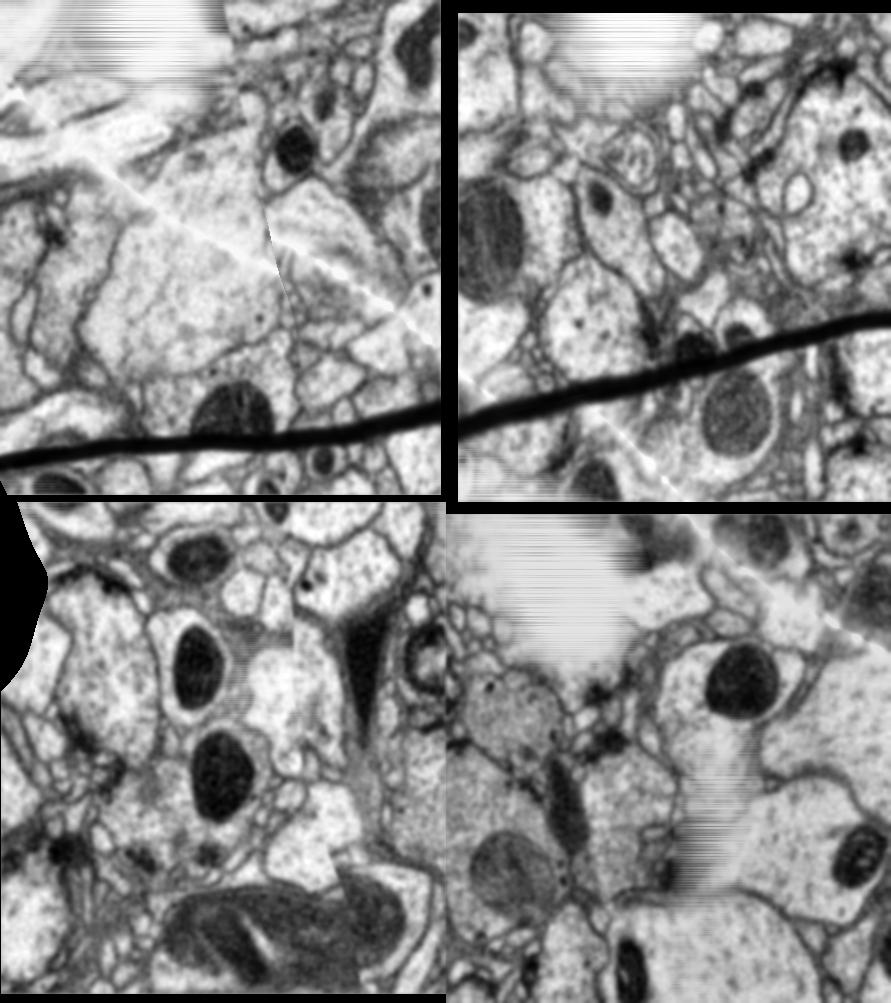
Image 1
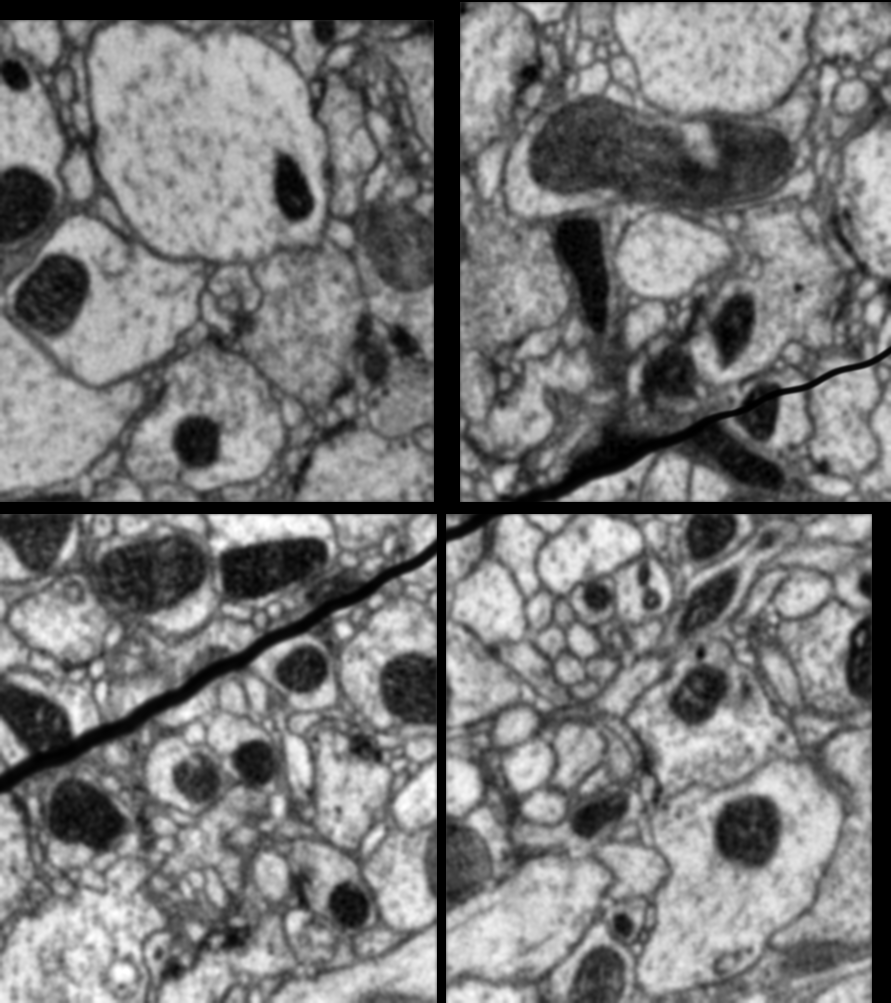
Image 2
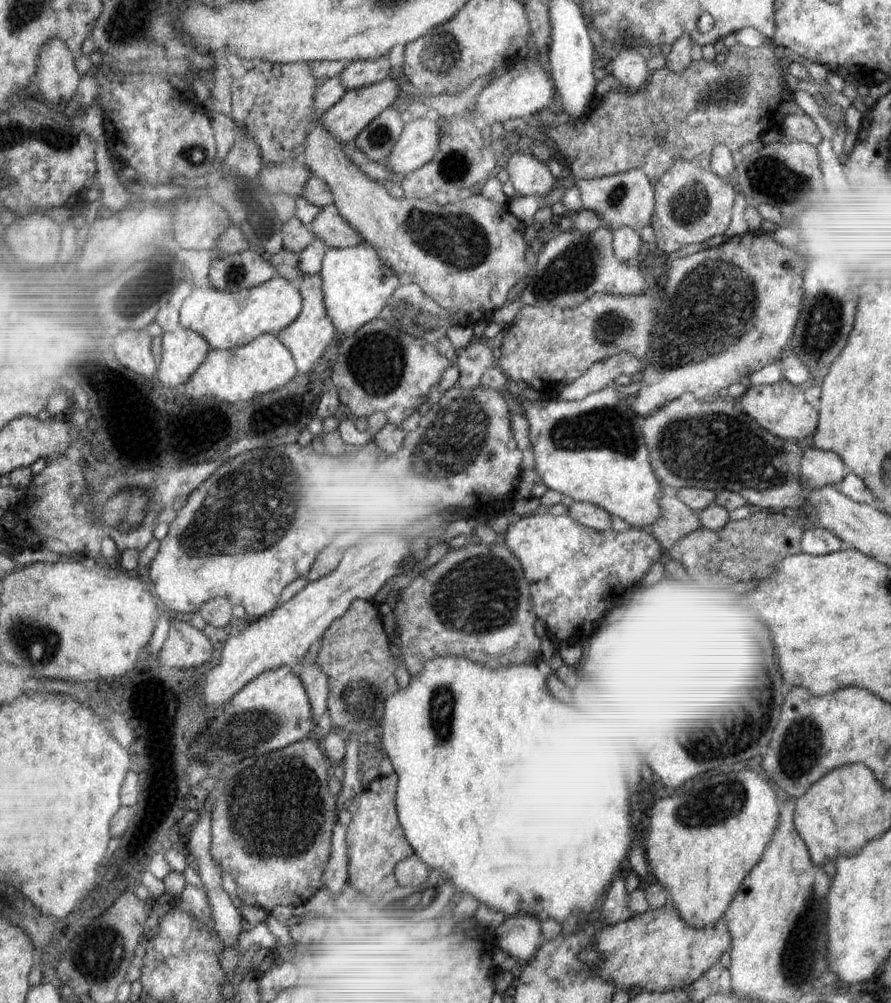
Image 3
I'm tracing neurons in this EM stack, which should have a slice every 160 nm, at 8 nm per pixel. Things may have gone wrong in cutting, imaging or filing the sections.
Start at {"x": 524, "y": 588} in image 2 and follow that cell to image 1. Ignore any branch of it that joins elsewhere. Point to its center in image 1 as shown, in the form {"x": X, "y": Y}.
{"x": 402, "y": 520}

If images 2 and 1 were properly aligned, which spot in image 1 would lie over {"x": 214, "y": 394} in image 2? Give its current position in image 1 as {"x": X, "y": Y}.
{"x": 707, "y": 732}

